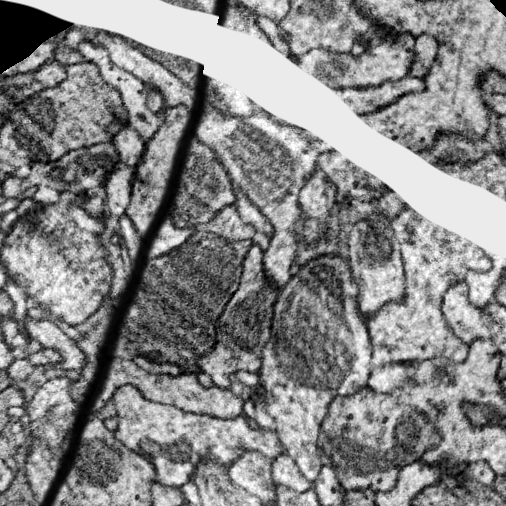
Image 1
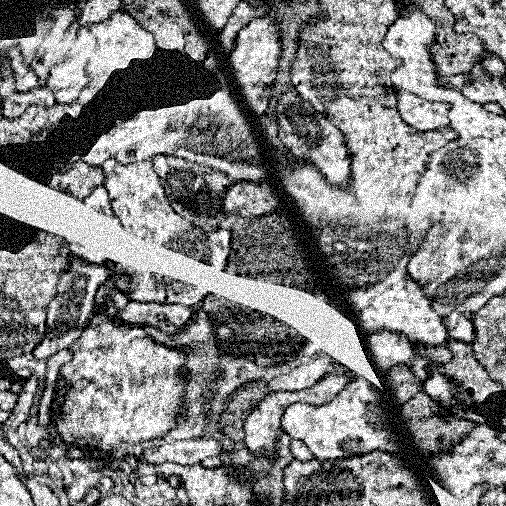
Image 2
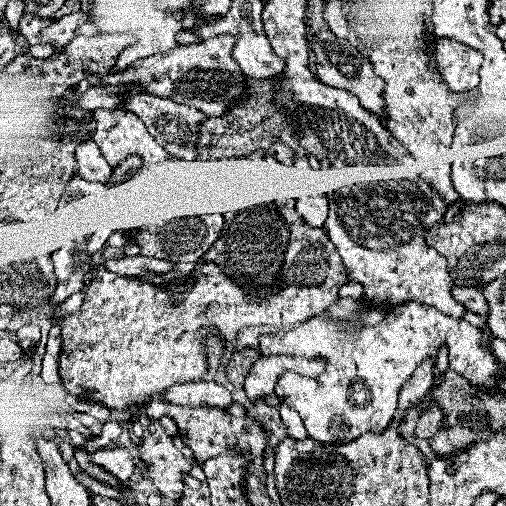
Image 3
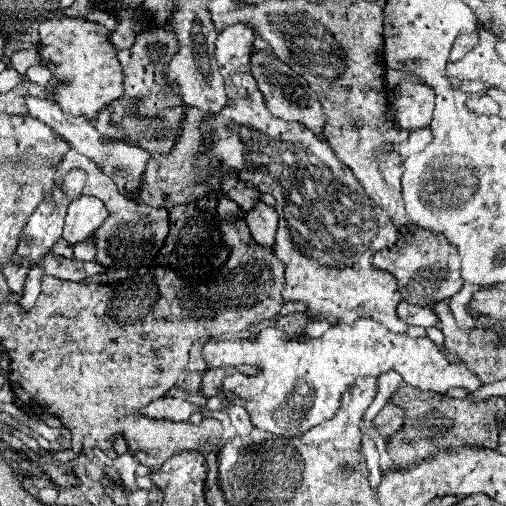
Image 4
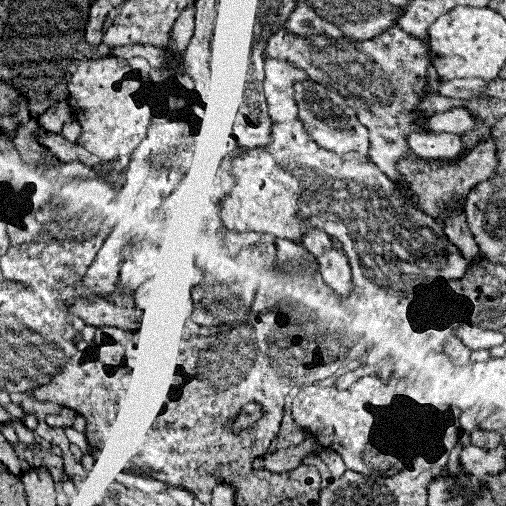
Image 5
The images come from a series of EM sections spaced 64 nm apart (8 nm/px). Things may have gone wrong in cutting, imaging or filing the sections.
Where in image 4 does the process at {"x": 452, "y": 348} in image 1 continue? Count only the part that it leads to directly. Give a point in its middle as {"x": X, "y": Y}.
{"x": 337, "y": 45}

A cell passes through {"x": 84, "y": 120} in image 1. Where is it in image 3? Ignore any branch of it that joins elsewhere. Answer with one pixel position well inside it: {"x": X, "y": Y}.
{"x": 34, "y": 159}

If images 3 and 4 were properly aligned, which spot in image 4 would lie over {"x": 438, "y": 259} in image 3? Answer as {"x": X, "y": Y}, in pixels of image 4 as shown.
{"x": 389, "y": 278}

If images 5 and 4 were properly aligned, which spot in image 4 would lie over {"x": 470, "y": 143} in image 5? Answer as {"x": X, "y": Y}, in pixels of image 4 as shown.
{"x": 412, "y": 117}

